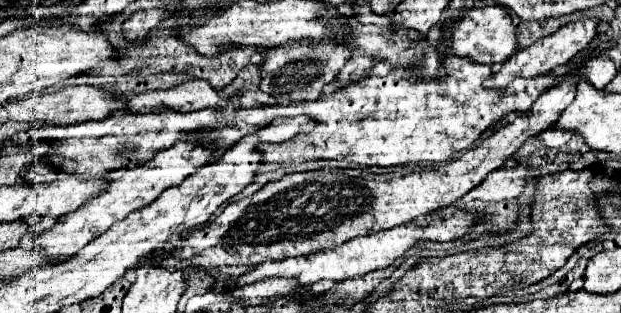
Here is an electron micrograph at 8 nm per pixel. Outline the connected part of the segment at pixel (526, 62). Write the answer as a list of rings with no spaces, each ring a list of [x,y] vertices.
[[[582,19],[582,21],[574,21],[574,23],[568,23],[568,25],[560,27],[556,33],[552,33],[552,35],[548,35],[544,39],[538,39],[534,45],[530,45],[530,47],[518,51],[516,55],[512,55],[506,63],[502,63],[500,71],[494,73],[484,83],[484,87],[502,89],[508,83],[512,83],[516,77],[526,77],[528,79],[528,77],[536,77],[536,75],[548,75],[558,65],[568,63],[576,53],[588,49],[588,43],[596,37],[596,27],[598,27],[598,19]]]

